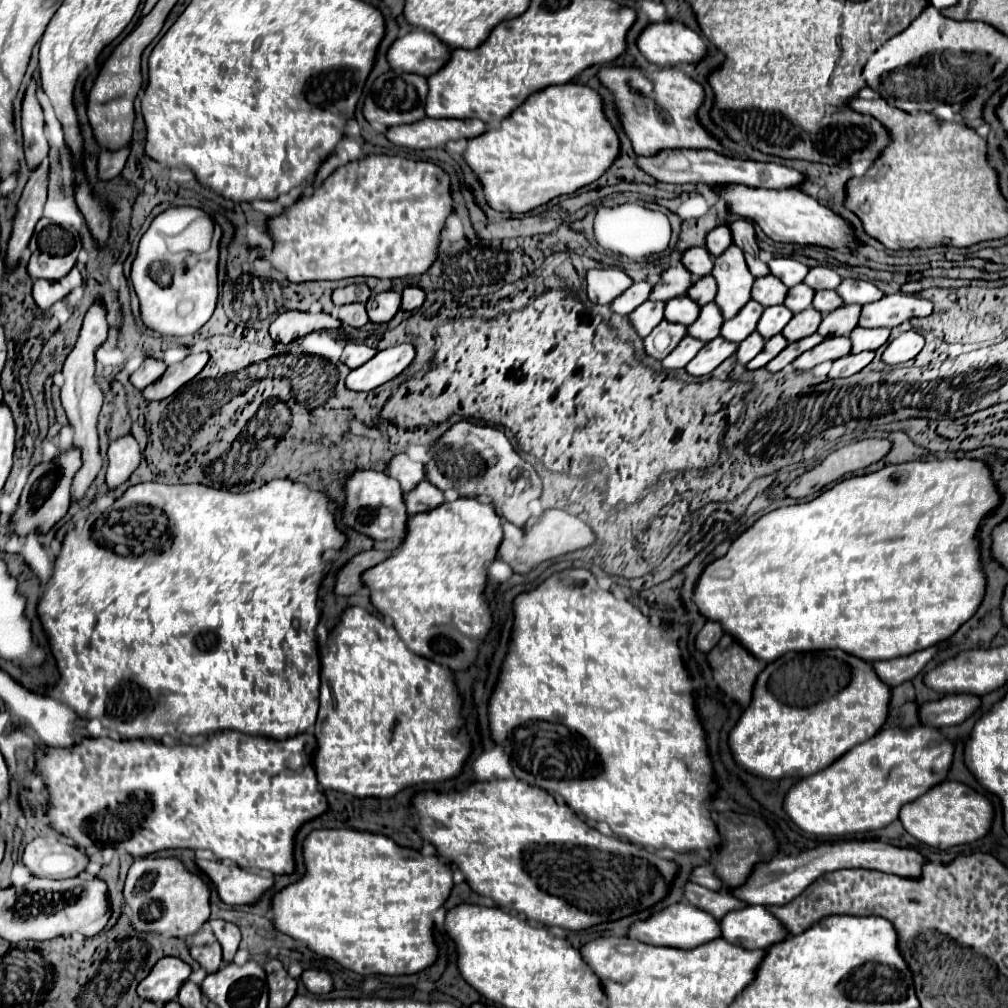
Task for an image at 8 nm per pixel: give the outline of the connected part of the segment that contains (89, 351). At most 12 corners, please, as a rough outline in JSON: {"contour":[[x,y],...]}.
{"contour":[[95,299],[63,363],[61,403],[73,427],[81,499],[101,469],[95,349],[107,339],[105,303]]}

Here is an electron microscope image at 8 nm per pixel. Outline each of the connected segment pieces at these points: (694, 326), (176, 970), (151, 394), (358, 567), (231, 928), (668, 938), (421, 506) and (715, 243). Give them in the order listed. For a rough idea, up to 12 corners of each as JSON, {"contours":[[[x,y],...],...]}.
{"contours":[[[717,305],[701,307],[699,319],[687,327],[707,343],[719,335],[723,317]],[[163,957],[139,983],[141,999],[165,1005],[177,997],[191,967]],[[209,353],[169,365],[161,379],[141,391],[145,401],[173,395],[209,361]],[[357,553],[335,575],[335,593],[353,595],[361,573],[389,553]],[[209,921],[223,947],[223,961],[231,963],[239,941],[239,927],[227,921]],[[675,903],[633,921],[627,937],[693,949],[721,937],[717,919]],[[423,481],[403,493],[407,513],[421,513],[445,503],[435,485]],[[719,225],[705,235],[713,257],[731,245],[731,231]]]}

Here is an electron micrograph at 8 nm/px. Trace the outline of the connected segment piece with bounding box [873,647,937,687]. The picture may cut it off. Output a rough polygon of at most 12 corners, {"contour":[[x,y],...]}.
{"contour":[[937,647],[877,661],[875,673],[893,687],[913,679]]}

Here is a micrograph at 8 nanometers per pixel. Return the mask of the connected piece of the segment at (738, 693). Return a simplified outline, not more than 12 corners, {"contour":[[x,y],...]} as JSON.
{"contour":[[729,635],[707,661],[719,691],[747,707],[765,663]]}

